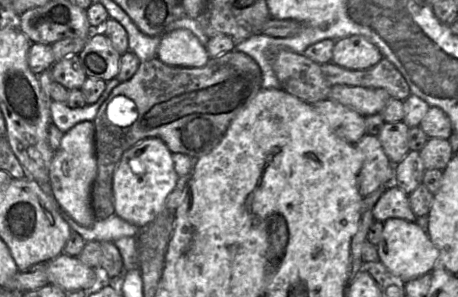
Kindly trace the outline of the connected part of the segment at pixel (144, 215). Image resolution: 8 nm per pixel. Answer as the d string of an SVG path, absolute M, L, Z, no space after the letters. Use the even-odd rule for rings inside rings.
M146 138L126 150L113 175L113 199L115 215L123 220L144 228L164 209L170 193L175 189L177 174L172 152L159 138Z

